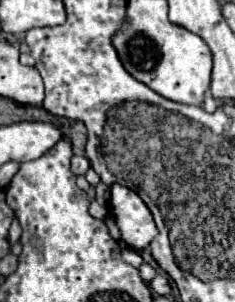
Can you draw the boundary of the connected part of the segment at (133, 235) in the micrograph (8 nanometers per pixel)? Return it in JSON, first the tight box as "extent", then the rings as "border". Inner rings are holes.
{"extent":[110,184,158,250],"border":[[[122,184],[112,186],[110,212],[114,214],[122,240],[132,248],[144,250],[158,234],[152,212],[144,204],[144,200],[134,190]]]}

